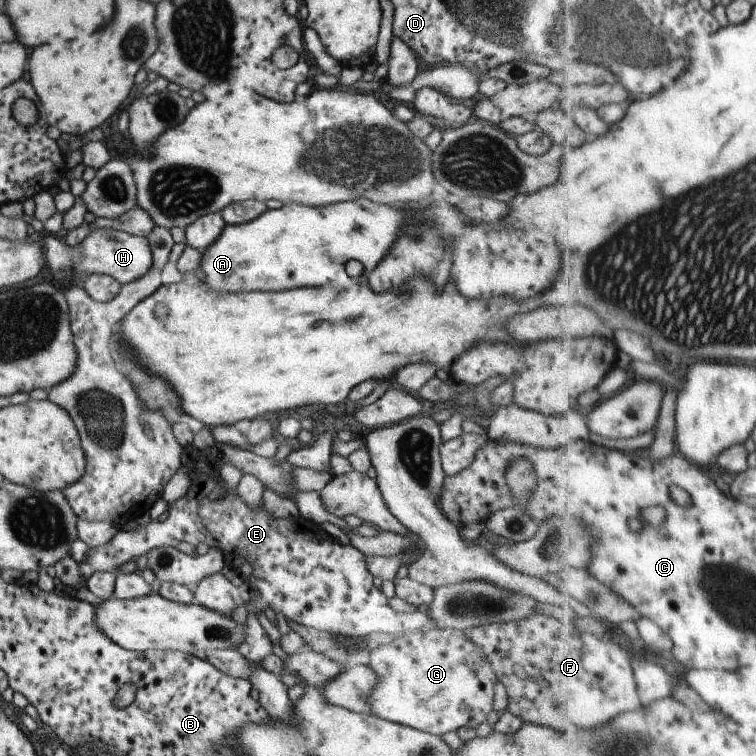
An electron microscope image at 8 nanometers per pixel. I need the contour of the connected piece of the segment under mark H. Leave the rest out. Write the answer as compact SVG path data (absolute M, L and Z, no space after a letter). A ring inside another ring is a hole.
M113 229L91 231L75 246L67 246L62 235L43 232L40 239L45 249L48 272L52 277L65 278L65 284L80 284L88 274L109 275L120 285L142 277L152 267L152 254L146 237L136 237Z

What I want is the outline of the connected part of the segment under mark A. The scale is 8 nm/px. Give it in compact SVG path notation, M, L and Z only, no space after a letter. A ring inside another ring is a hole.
M347 200L347 202L335 202L331 206L317 206L317 207L308 207L300 204L290 204L290 205L281 205L277 209L265 209L259 216L256 216L253 220L238 224L238 225L225 225L220 232L216 241L213 241L209 246L206 246L202 251L199 251L201 257L199 257L199 266L196 270L199 275L202 276L200 280L201 283L204 283L212 291L221 291L224 293L233 293L233 292L245 292L245 291L259 291L262 293L272 293L279 292L281 290L289 290L289 288L299 288L301 287L331 287L336 291L340 291L350 287L351 284L355 284L356 279L351 276L347 276L345 273L345 263L349 260L357 260L363 268L365 268L365 278L367 274L375 268L375 264L378 264L381 261L383 256L386 257L386 254L390 252L390 248L396 239L397 230L399 230L399 224L403 224L403 218L405 214L399 216L399 210L393 208L393 206L387 206L387 204L373 204L369 200Z

